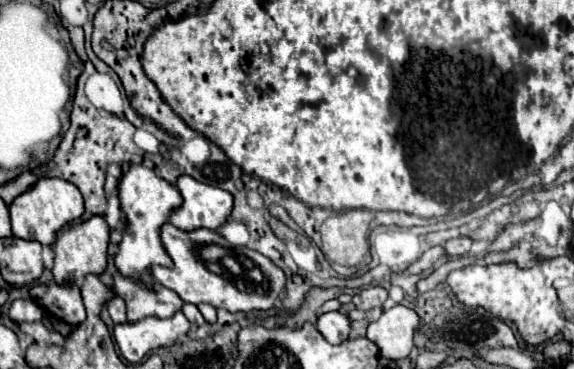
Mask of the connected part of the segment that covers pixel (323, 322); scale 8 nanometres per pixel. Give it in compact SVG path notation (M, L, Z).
M330 311L318 317L316 329L324 335L324 339L332 345L342 343L350 335L350 319L340 311Z

